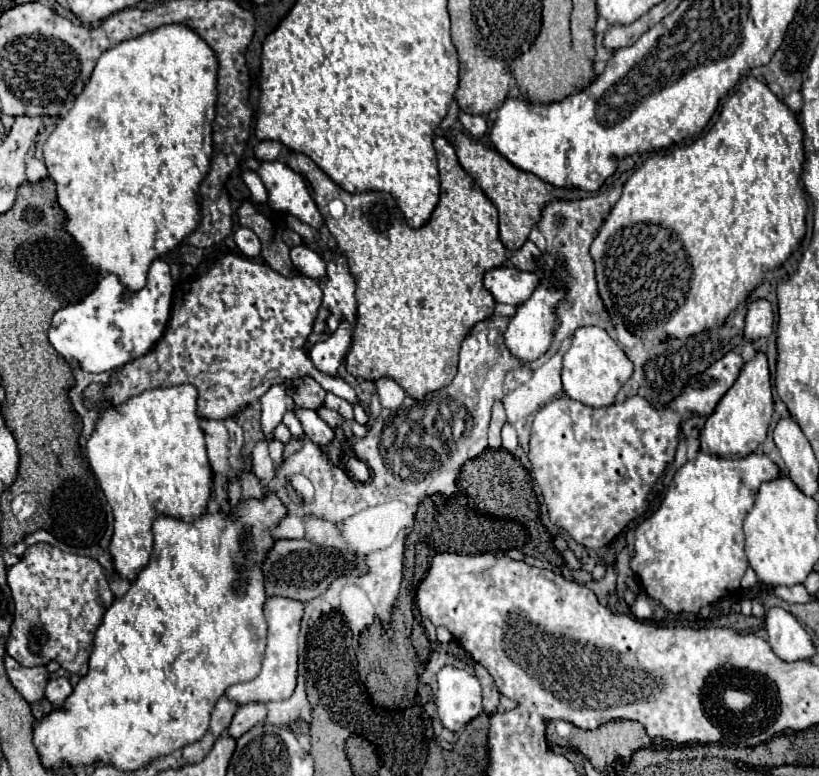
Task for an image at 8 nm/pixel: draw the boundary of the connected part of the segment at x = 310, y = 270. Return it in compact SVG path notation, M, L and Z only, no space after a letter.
M294 246L290 250L290 258L300 274L314 278L316 282L322 282L322 278L326 278L326 262L318 252L310 250L308 246Z

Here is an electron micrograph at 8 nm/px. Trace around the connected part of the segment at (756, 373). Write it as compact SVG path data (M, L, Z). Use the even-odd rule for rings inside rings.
M756 354L754 360L746 362L734 386L720 398L714 412L706 418L704 428L700 430L700 450L706 454L726 456L726 458L744 458L758 450L766 440L768 424L772 420L772 388L770 388L770 370L764 354Z

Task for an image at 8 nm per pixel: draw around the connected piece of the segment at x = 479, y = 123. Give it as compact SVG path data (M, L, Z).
M463 113L461 115L462 119L463 126L465 126L465 129L471 136L482 138L487 133L488 122L482 116Z

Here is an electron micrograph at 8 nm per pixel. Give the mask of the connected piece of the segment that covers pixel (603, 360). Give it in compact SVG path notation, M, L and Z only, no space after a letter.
M582 326L574 332L572 346L564 354L564 368L562 368L562 384L564 394L568 398L578 400L592 408L610 406L614 402L614 396L630 376L632 376L632 362L628 360L624 350L606 334L604 328Z

